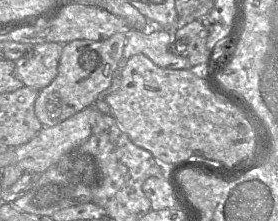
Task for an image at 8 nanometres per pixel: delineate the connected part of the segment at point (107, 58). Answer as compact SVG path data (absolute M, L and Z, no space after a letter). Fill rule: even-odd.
M117 32L105 40L74 40L63 45L55 79L39 90L34 112L43 127L53 127L88 106L93 105L99 94L110 87L114 72L126 60L123 49L127 33Z

